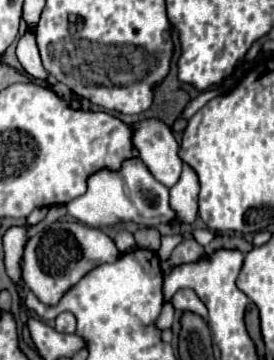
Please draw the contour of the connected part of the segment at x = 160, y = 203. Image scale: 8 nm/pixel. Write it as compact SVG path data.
M126 158L118 170L100 168L86 180L88 190L76 200L68 202L68 214L78 222L104 228L118 222L136 222L140 226L158 226L172 220L174 212L168 204L168 188L160 184L140 158Z

